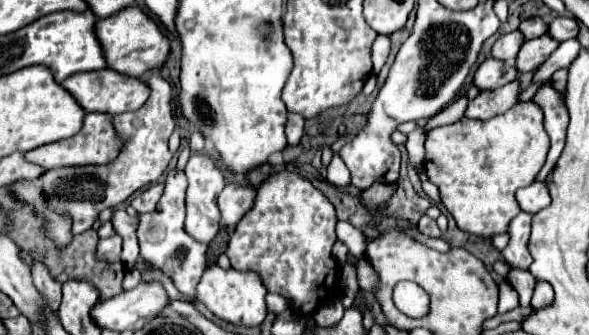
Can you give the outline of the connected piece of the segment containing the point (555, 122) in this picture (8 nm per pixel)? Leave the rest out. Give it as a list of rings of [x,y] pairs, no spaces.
[[[551,82],[543,84],[537,90],[537,94],[533,96],[533,102],[541,104],[541,110],[545,114],[545,130],[551,138],[551,150],[547,154],[547,160],[545,160],[541,172],[535,178],[535,180],[543,182],[549,176],[549,172],[553,170],[553,166],[565,146],[565,126],[569,124],[569,112],[565,106],[565,94],[555,90]]]

